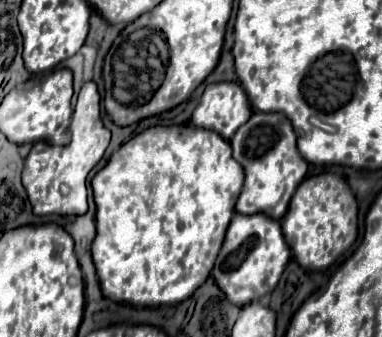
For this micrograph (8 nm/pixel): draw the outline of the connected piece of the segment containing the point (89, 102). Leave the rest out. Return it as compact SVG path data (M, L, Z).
M93 80L85 82L71 120L71 142L65 146L49 144L49 142L35 142L23 168L23 186L27 190L29 202L33 204L33 212L39 216L45 214L85 214L87 212L87 174L105 154L111 132L105 128L101 114L99 114L99 92Z

